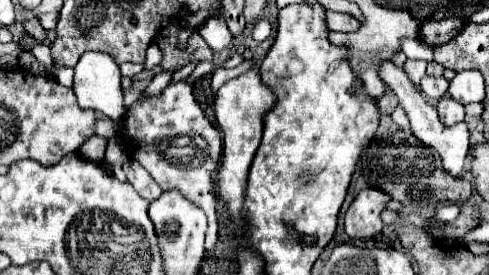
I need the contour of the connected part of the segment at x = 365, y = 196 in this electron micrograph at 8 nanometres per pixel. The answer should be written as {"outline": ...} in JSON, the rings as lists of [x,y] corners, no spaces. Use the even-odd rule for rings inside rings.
{"outline":[[[363,188],[351,202],[345,216],[345,232],[349,238],[369,240],[383,230],[381,212],[387,210],[391,196],[379,188]]]}

